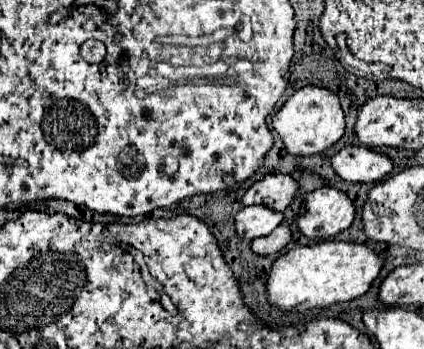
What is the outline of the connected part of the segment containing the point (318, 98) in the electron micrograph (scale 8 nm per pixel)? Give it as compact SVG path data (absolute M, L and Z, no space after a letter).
M308 85L296 91L284 103L284 107L272 117L272 127L282 137L284 147L290 155L316 155L316 151L332 147L344 135L344 113L340 99L328 89Z

